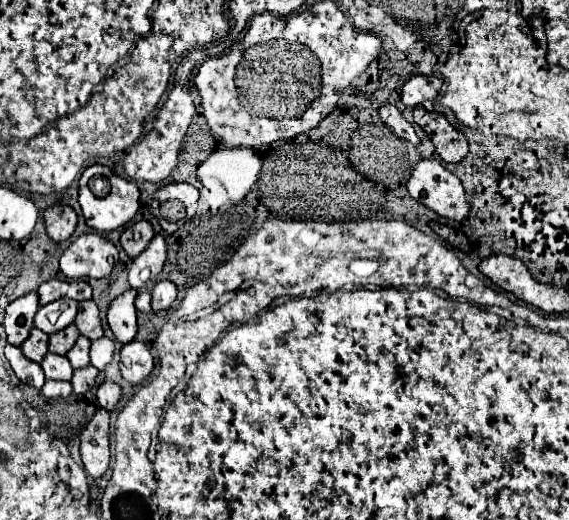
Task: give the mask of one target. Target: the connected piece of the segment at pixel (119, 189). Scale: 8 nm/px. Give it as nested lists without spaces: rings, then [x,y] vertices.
[[[100,163],[90,165],[82,173],[80,183],[78,183],[78,203],[82,207],[82,215],[86,219],[86,225],[100,231],[100,233],[124,227],[136,215],[136,211],[140,207],[138,199],[140,199],[140,191],[132,181],[118,177],[110,167],[100,165]]]

